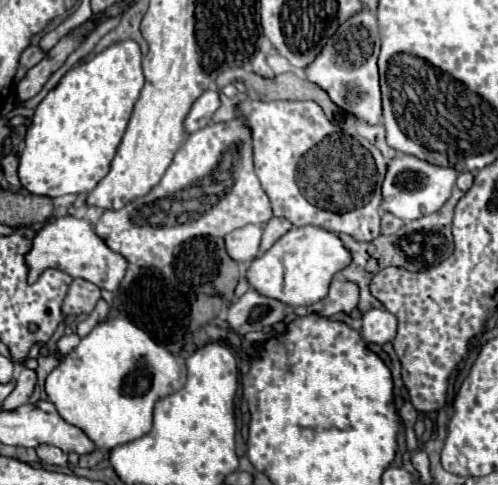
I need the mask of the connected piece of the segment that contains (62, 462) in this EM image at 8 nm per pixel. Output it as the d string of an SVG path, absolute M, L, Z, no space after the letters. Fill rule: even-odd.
M47 444L37 446L37 456L41 466L61 466L61 468L67 466L67 454L57 450L55 446L47 446Z

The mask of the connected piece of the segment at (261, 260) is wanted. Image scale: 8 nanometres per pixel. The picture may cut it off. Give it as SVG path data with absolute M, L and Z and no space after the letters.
M301 226L291 228L263 256L255 258L247 270L247 280L259 294L277 298L287 306L309 306L325 298L331 278L347 268L351 260L353 254L345 248L339 234L321 226Z

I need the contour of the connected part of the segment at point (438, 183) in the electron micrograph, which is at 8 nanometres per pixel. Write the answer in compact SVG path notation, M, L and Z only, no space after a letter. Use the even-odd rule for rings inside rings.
M397 156L389 162L389 170L383 182L383 204L381 208L395 214L403 220L423 218L427 214L437 212L451 196L457 172L453 168L433 166L429 162L421 162L413 156Z

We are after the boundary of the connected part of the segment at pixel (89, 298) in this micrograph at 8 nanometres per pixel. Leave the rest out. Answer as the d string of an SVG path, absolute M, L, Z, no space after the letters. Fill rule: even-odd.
M73 278L69 292L63 300L63 314L65 316L83 316L91 314L93 308L101 298L101 289L83 278Z

